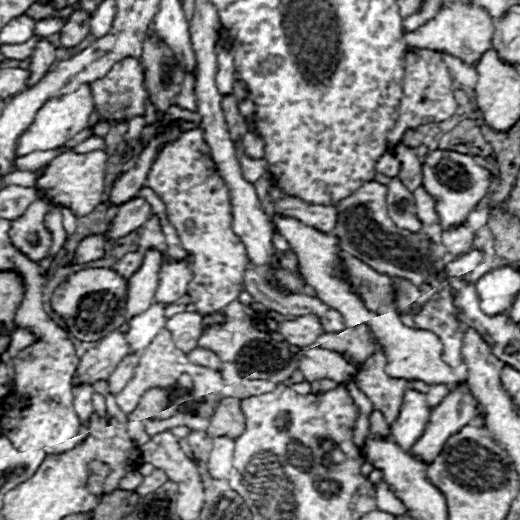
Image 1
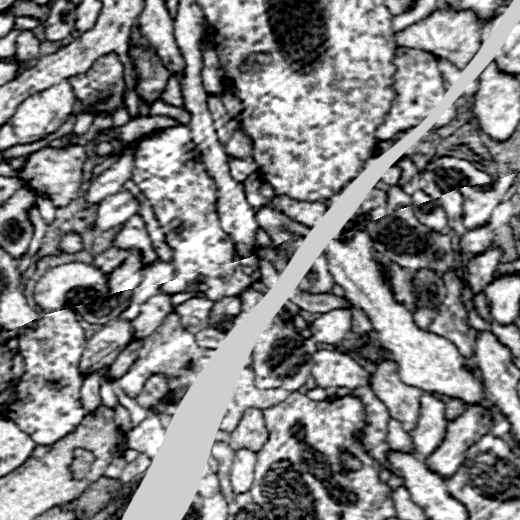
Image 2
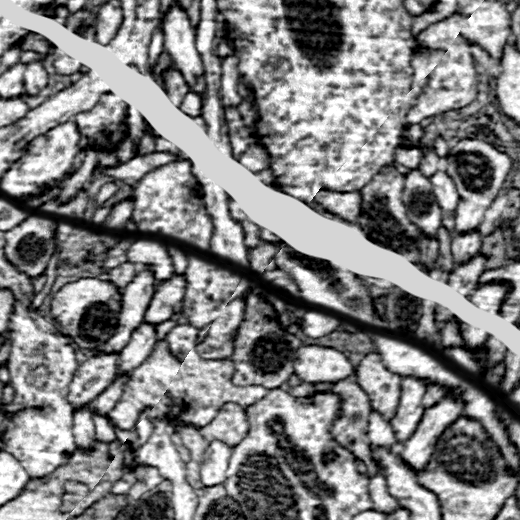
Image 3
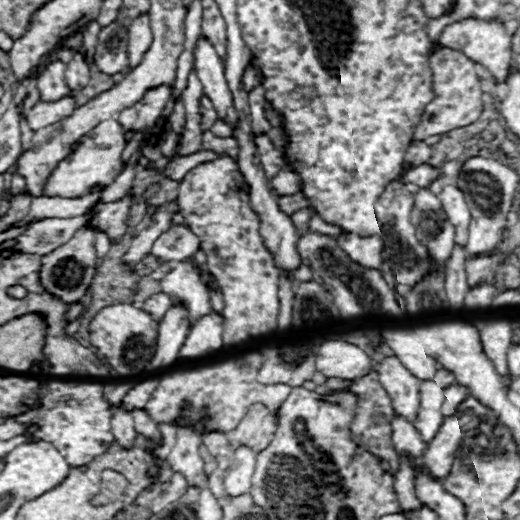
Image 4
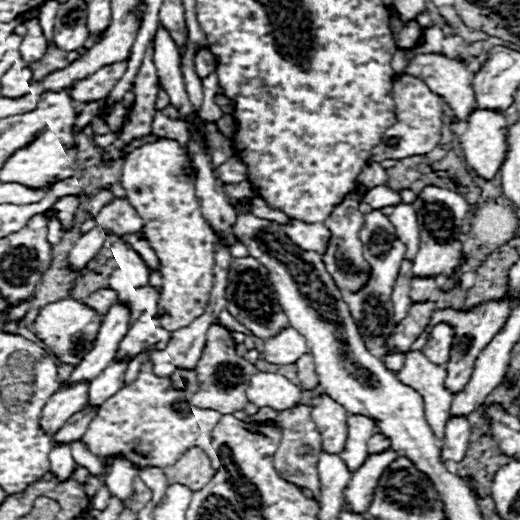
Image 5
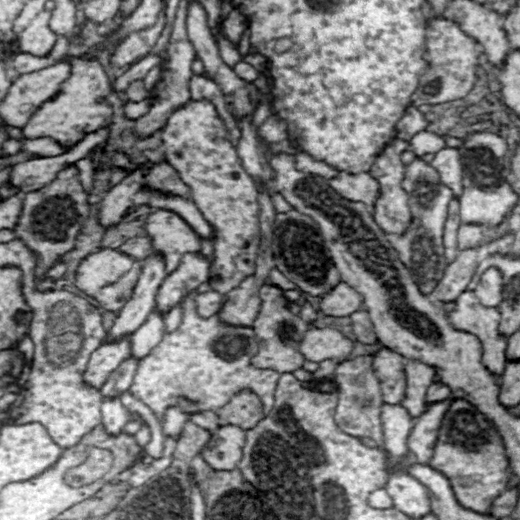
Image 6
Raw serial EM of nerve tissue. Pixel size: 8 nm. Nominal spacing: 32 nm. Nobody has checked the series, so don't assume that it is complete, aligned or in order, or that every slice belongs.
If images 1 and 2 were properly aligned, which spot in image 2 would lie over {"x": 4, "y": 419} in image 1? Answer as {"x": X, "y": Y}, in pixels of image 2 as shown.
{"x": 11, "y": 401}

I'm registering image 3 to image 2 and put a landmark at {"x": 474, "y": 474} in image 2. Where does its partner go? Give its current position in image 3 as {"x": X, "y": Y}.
{"x": 448, "y": 458}

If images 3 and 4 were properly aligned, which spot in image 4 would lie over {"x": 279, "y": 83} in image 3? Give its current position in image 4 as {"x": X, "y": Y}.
{"x": 307, "y": 108}

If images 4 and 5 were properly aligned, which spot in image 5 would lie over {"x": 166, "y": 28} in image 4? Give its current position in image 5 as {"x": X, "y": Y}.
{"x": 124, "y": 8}

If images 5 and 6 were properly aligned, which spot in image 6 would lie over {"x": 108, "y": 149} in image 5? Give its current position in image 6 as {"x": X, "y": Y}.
{"x": 147, "y": 115}

